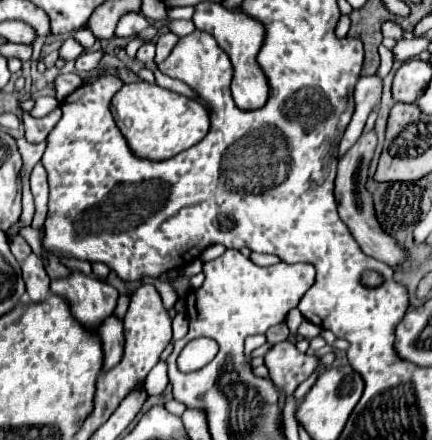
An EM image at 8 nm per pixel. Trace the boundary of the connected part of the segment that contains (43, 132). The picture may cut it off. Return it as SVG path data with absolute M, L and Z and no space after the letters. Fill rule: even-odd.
M60 107L54 109L48 115L40 118L29 116L30 114L22 110L23 124L25 126L25 139L32 144L40 143L46 140L54 126L62 116ZM29 129L29 130L28 130Z

